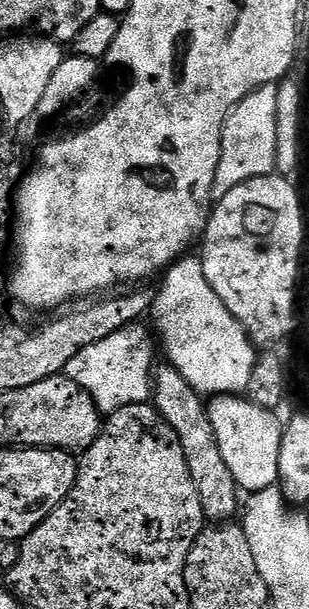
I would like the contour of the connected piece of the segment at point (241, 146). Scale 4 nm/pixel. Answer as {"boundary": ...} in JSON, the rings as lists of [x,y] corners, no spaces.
{"boundary":[[[277,83],[262,85],[254,92],[247,94],[243,100],[228,114],[224,121],[222,148],[215,173],[215,184],[212,196],[215,201],[221,200],[231,189],[246,180],[262,178],[275,171],[277,162],[277,120],[278,92]]]}

